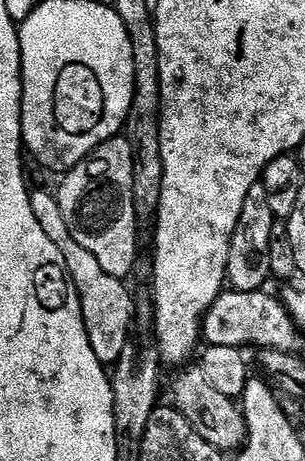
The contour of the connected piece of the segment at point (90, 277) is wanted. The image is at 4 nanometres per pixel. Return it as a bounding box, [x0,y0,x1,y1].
[31,191,135,366]

